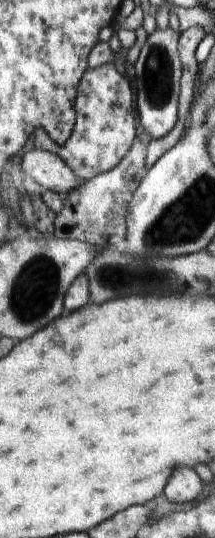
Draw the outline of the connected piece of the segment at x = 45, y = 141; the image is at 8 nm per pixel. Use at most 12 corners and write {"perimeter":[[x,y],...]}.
{"perimeter":[[119,63],[86,69],[64,144],[35,148],[87,181],[137,138],[135,95]]}

